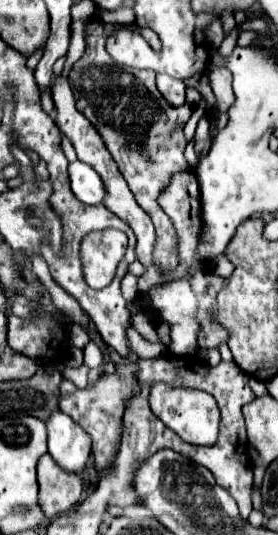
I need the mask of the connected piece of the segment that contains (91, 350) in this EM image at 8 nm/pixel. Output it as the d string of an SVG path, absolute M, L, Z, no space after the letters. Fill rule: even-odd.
M90 342L84 348L84 364L88 368L98 368L98 366L102 366L102 362L104 362L104 350L96 342Z

